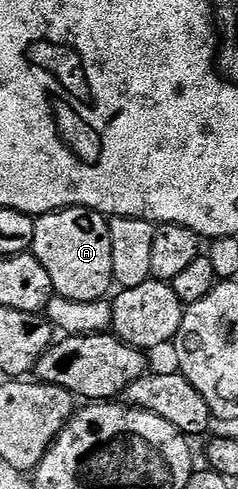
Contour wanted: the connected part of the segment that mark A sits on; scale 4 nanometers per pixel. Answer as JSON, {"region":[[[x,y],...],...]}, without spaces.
{"region":[[[66,206],[53,214],[42,214],[36,218],[34,244],[30,253],[46,268],[50,276],[53,291],[66,300],[79,302],[99,302],[109,297],[108,289],[113,289],[112,273],[114,272],[114,255],[110,248],[109,219],[97,210],[85,206]]]}

